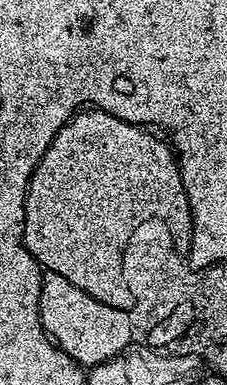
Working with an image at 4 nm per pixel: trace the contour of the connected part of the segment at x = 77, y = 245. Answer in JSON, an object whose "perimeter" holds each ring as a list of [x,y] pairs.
{"perimeter":[[[82,109],[68,119],[64,125],[55,133],[47,153],[39,161],[39,165],[33,170],[33,176],[29,187],[25,190],[25,248],[37,258],[45,271],[54,271],[78,287],[86,287],[93,295],[101,299],[109,300],[121,306],[131,307],[139,305],[149,311],[155,309],[155,313],[170,313],[169,309],[175,309],[177,305],[183,305],[189,301],[189,295],[197,299],[197,290],[191,285],[189,271],[183,265],[185,256],[185,239],[189,239],[189,215],[185,211],[185,194],[183,194],[183,181],[181,171],[177,168],[177,157],[174,148],[168,142],[160,139],[160,134],[152,135],[152,130],[144,126],[128,123],[111,113],[100,109]]]}

